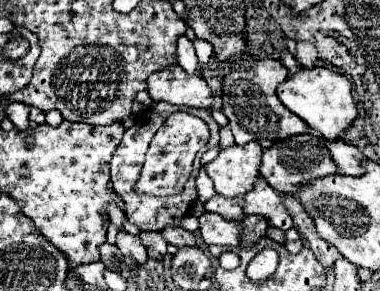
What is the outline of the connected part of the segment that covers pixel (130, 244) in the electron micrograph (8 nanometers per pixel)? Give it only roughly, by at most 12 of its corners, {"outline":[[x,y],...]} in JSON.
{"outline":[[119,232],[115,246],[137,264],[147,262],[147,250],[137,236]]}

